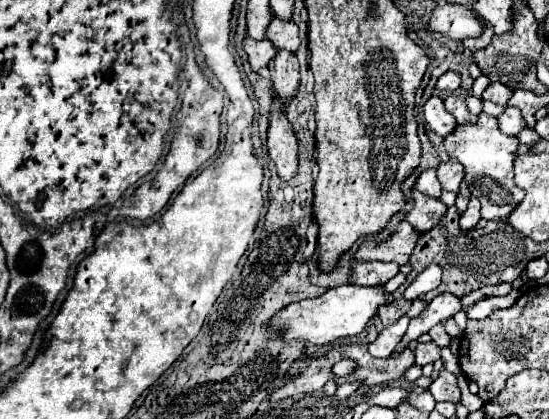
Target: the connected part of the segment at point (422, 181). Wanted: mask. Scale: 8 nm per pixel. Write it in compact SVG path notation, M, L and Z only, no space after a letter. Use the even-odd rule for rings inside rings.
M431 168L431 170L425 170L425 172L419 176L415 188L417 188L419 192L423 192L423 194L427 194L427 196L435 196L435 198L439 198L441 192L443 192L443 188L441 188L441 184L439 184L437 174L435 174L433 168Z

